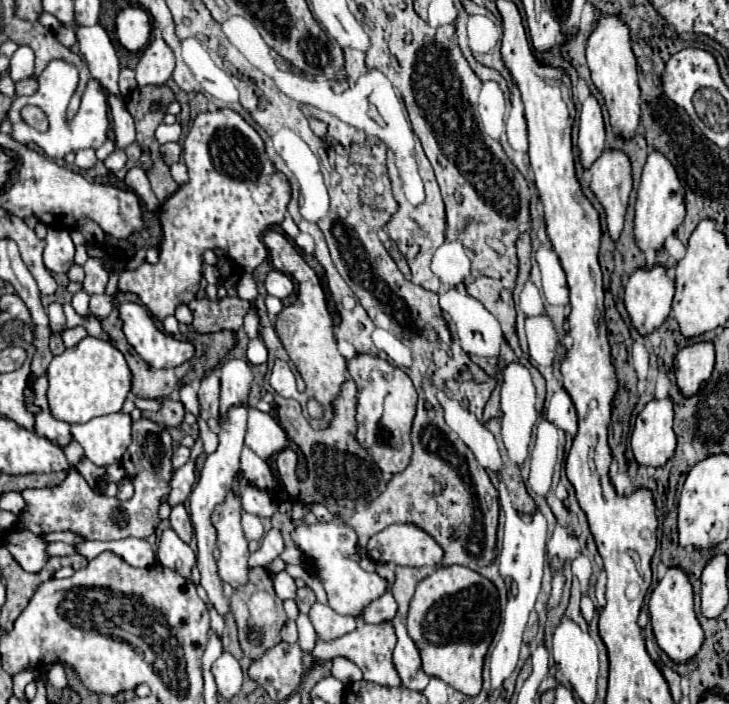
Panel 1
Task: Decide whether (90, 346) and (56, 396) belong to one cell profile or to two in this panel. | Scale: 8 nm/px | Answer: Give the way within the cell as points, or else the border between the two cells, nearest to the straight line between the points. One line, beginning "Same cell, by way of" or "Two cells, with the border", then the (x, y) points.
Same cell, by way of (77, 390)

